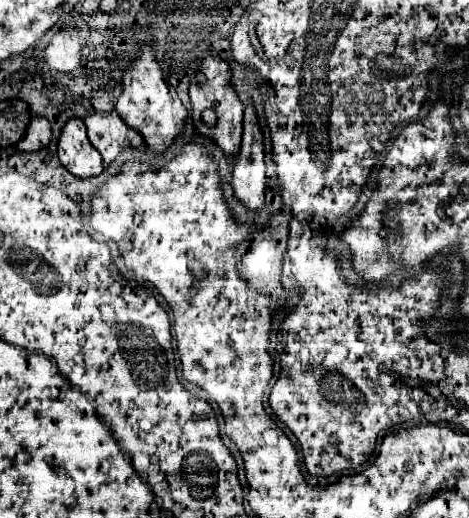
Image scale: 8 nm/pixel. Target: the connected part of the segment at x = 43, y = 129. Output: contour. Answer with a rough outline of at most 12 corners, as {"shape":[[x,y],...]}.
{"shape":[[33,118],[27,136],[17,142],[23,152],[37,152],[51,142],[45,118]]}

